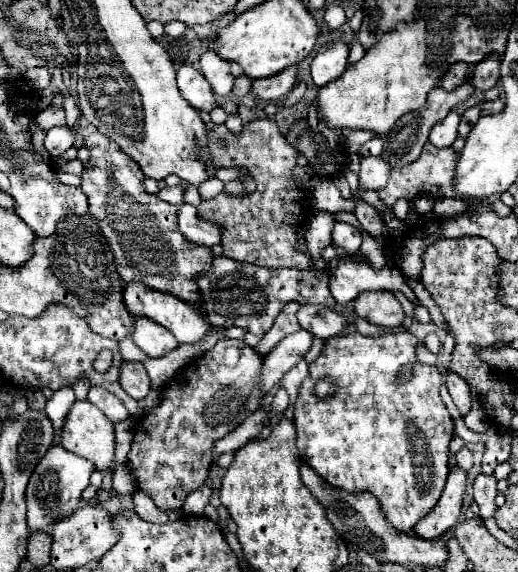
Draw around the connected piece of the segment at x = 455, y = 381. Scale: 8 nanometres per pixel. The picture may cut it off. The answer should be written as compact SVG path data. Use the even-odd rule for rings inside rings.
M449 370L449 374L447 374L447 382L445 382L445 384L447 384L449 394L451 394L455 406L459 408L461 416L465 416L465 414L471 410L471 402L473 402L469 386L465 384L465 380L461 380L461 376L457 376L457 374L451 372L451 370Z

